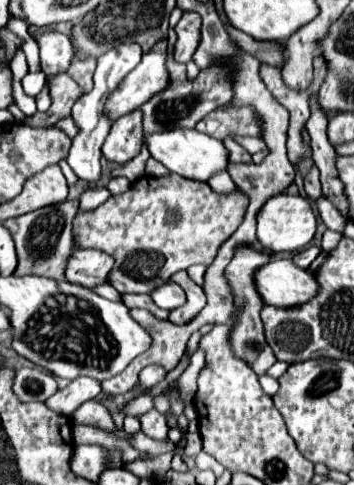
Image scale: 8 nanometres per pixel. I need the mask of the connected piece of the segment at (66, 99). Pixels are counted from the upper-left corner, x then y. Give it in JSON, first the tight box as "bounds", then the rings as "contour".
{"bounds":[27,74,83,128],"contour":[[[57,74],[49,79],[50,96],[52,99],[51,108],[47,112],[37,112],[35,116],[27,118],[27,126],[35,128],[49,128],[57,120],[67,118],[71,112],[71,106],[83,96],[79,86],[67,76],[67,74]]]}

